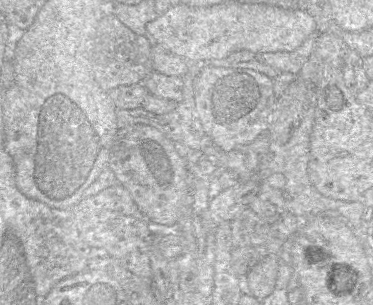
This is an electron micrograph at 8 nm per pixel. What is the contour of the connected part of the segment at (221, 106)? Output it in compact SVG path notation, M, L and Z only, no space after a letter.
M207 65L194 81L194 101L205 133L217 147L230 151L267 132L275 109L273 81L250 69Z

